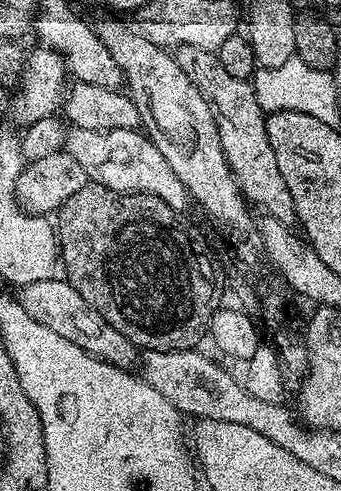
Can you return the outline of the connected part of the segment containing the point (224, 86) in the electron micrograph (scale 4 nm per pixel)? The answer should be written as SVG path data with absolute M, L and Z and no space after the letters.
M183 44L176 49L175 55L183 74L191 78L199 94L203 94L211 106L215 126L219 130L219 142L223 142L225 161L229 163L244 199L254 209L257 207L258 213L290 226L296 225L297 215L293 209L291 190L287 190L287 182L283 182L283 174L279 174L279 162L275 162L275 150L271 150L271 142L267 138L267 113L259 106L252 83L231 78L231 74L223 70L223 62L219 62L216 52Z

